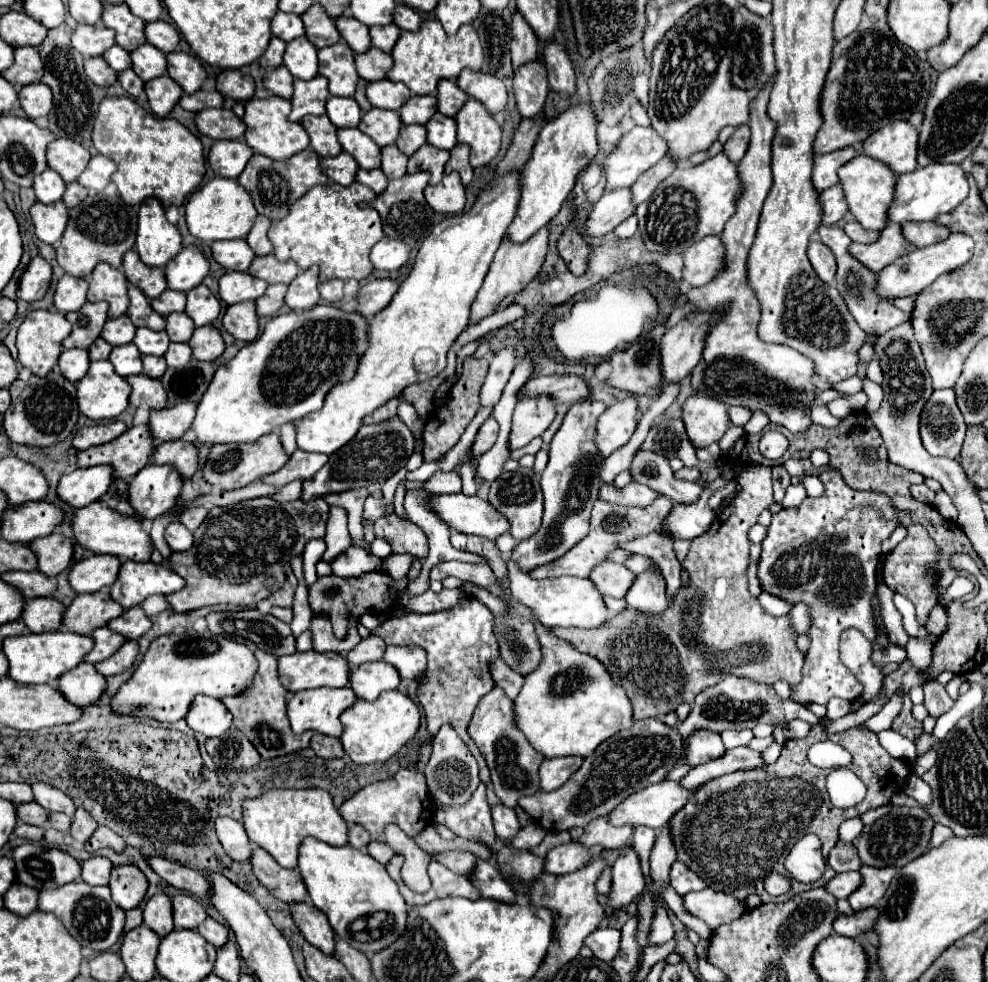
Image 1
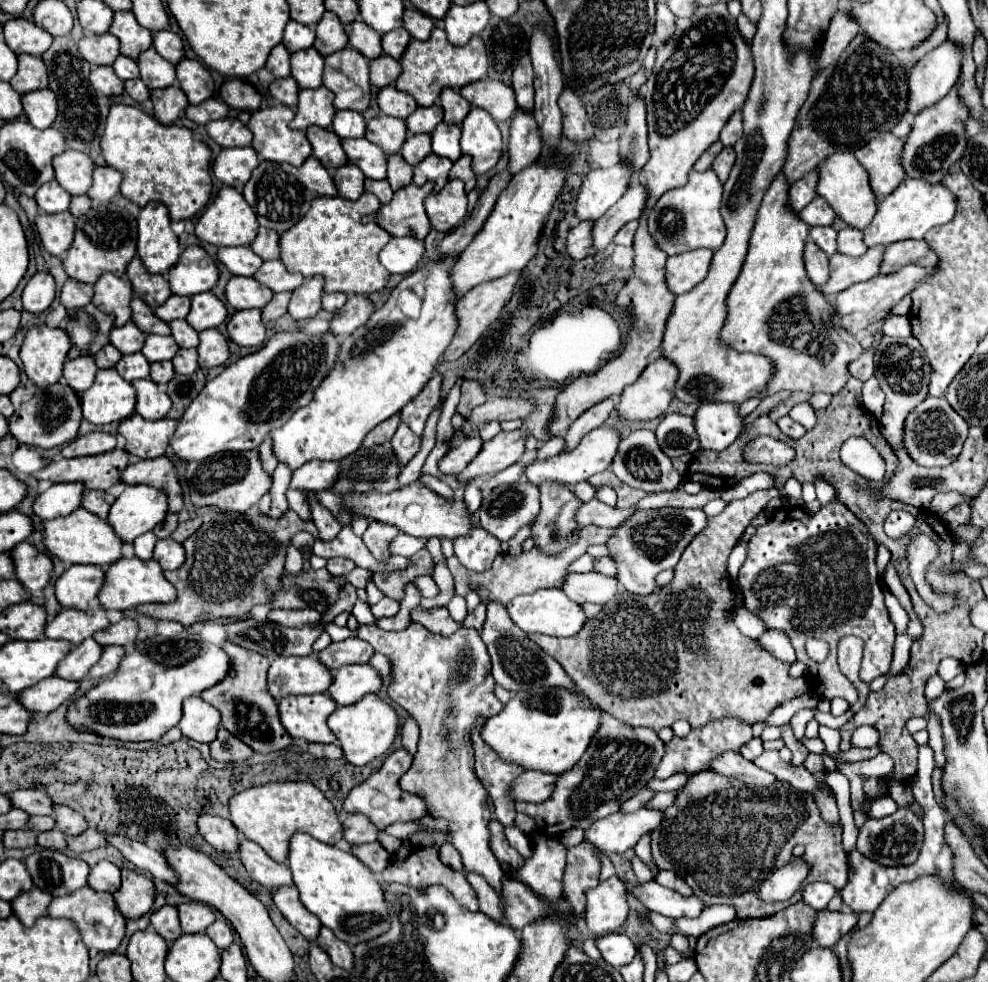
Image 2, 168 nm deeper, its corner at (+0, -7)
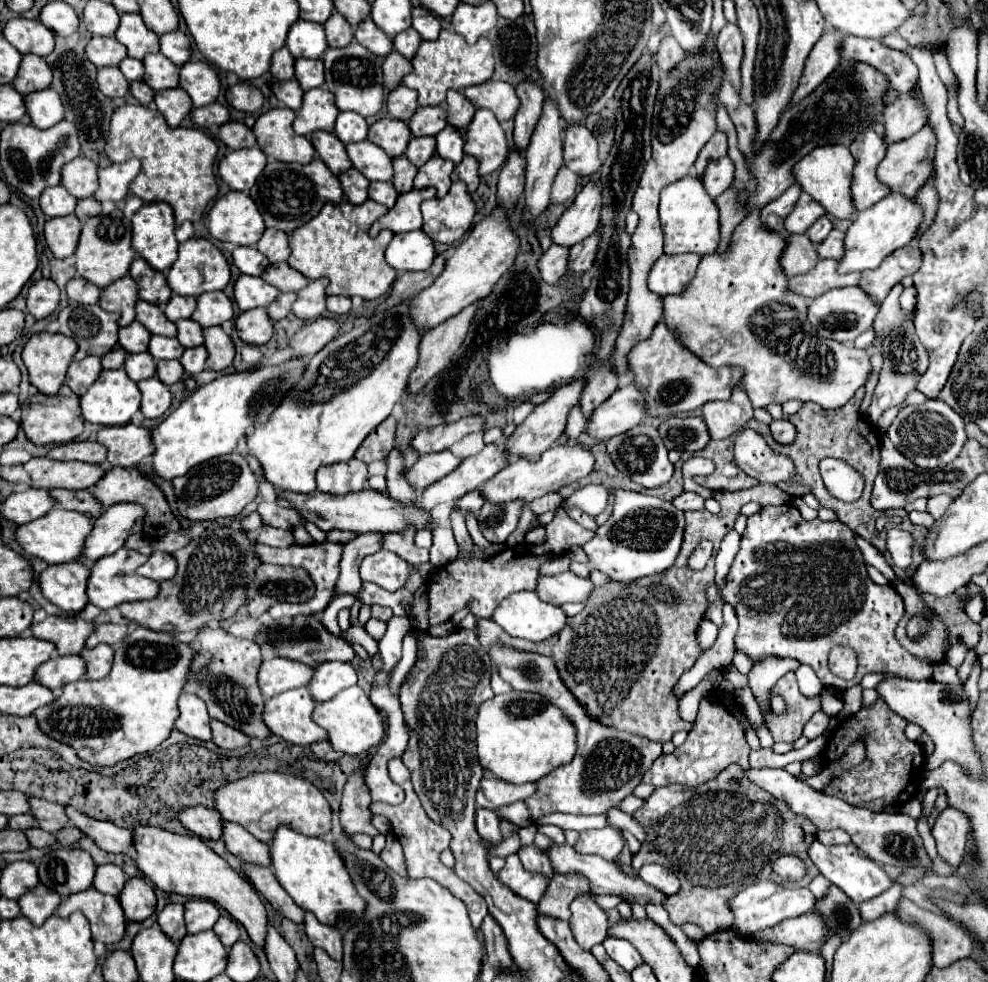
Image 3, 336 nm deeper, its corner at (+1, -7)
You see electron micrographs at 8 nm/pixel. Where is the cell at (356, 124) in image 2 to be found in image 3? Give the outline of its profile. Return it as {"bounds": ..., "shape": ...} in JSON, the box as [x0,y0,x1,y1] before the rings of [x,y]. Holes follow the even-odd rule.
{"bounds":[335,112,367,144],"shape":[[[339,112],[335,122],[335,134],[343,144],[349,142],[361,142],[367,138],[367,120],[359,116],[357,112]]]}

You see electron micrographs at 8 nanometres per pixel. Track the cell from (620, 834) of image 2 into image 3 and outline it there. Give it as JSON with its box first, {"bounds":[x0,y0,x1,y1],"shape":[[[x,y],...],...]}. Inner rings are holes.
{"bounds":[575,826,625,860],"shape":[[[605,826],[601,830],[581,832],[579,842],[575,844],[575,850],[583,854],[599,854],[607,860],[617,860],[623,846],[625,846],[623,834],[611,826]]]}

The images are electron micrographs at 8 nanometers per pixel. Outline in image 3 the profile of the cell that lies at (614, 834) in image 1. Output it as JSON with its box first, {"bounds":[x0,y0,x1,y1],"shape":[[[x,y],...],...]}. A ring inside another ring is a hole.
{"bounds":[537,874,589,920],"shape":[[[555,874],[549,882],[549,888],[543,896],[543,900],[537,904],[537,912],[543,912],[547,916],[569,920],[571,910],[569,904],[575,900],[575,896],[589,890],[589,880],[579,874]]]}

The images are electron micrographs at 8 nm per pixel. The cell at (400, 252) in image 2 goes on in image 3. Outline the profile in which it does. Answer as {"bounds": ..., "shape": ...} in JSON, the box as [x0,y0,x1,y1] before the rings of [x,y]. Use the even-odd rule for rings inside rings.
{"bounds":[385,230,435,272],"shape":[[[423,230],[395,234],[391,244],[387,246],[385,260],[397,272],[407,270],[427,270],[435,258],[435,248],[431,238],[425,236]]]}

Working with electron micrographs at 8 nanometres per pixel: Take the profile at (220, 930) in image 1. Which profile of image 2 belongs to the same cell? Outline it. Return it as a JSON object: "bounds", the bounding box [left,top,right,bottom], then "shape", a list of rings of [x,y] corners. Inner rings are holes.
{"bounds":[206,920,234,950],"shape":[[[216,920],[216,922],[206,930],[206,934],[214,940],[214,944],[216,944],[220,950],[228,948],[228,946],[234,942],[232,928],[230,928],[230,924],[228,924],[226,920]]]}

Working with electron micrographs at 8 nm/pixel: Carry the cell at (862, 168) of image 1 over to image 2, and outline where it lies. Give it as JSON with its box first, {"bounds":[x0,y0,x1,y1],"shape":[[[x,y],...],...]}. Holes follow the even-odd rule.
{"bounds":[816,152,876,228],"shape":[[[836,152],[818,164],[818,184],[816,192],[832,206],[832,210],[852,228],[866,228],[876,214],[876,196],[868,184],[868,174],[856,160],[852,152]]]}

